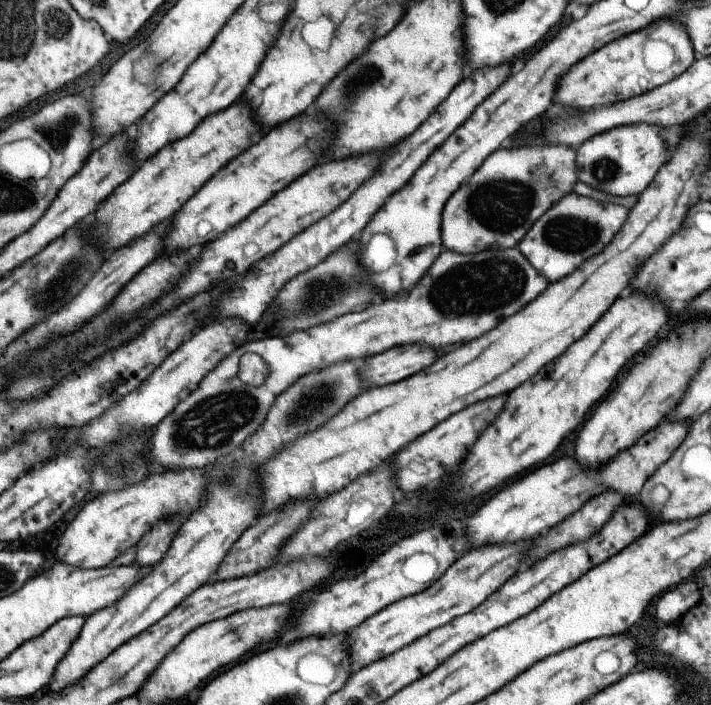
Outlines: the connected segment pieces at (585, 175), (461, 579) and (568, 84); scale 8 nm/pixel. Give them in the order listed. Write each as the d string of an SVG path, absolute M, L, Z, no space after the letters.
M637 124L613 128L589 138L574 149L576 180L609 197L639 194L651 182L657 168L667 161L659 130L657 126Z
M519 542L509 546L487 546L471 550L469 554L457 558L457 562L449 566L449 570L446 569L436 582L421 593L401 598L373 614L359 626L351 628L346 640L351 672L358 672L363 666L408 646L427 632L474 610L516 574L515 570L527 546L529 542Z
M662 19L605 44L573 64L557 80L553 102L559 102L559 105L563 104L563 107L573 111L587 111L627 100L679 76L693 62L693 52L682 23L676 19Z

